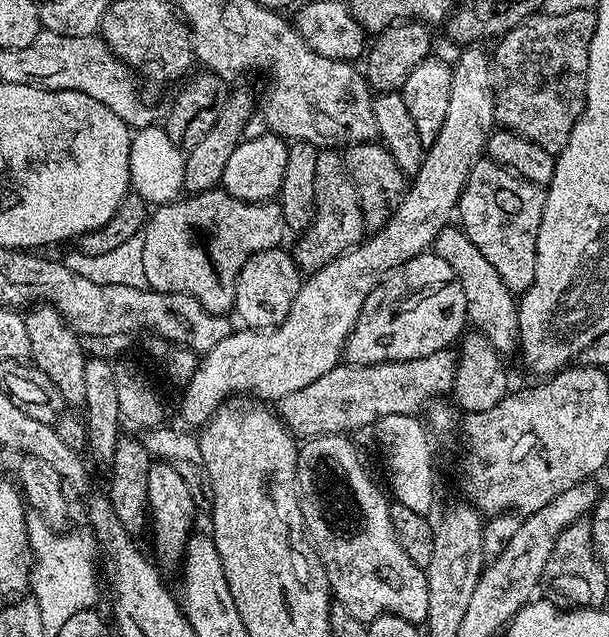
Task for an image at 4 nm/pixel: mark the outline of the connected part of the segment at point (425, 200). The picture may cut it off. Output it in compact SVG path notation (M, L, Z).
M467 46L462 49L459 61L454 61L451 74L451 93L449 94L449 110L445 110L445 118L441 130L436 134L434 142L426 149L421 170L415 173L409 187L403 194L399 209L387 221L385 227L378 229L372 238L364 239L362 244L351 249L341 258L329 262L319 272L312 272L300 287L297 298L281 326L270 330L232 330L229 338L213 350L209 350L198 361L195 374L191 381L182 389L184 425L206 425L214 416L215 411L223 405L223 401L232 399L236 394L250 394L264 402L278 402L285 394L293 394L293 390L301 390L301 386L309 386L309 382L317 382L321 374L329 374L344 359L347 339L349 338L361 310L365 306L365 298L386 276L390 276L395 268L414 256L420 256L434 245L439 232L448 227L451 214L456 211L459 196L471 173L475 161L484 155L487 140L491 137L495 122L495 93L493 83L493 60L490 55L482 52L482 47Z

